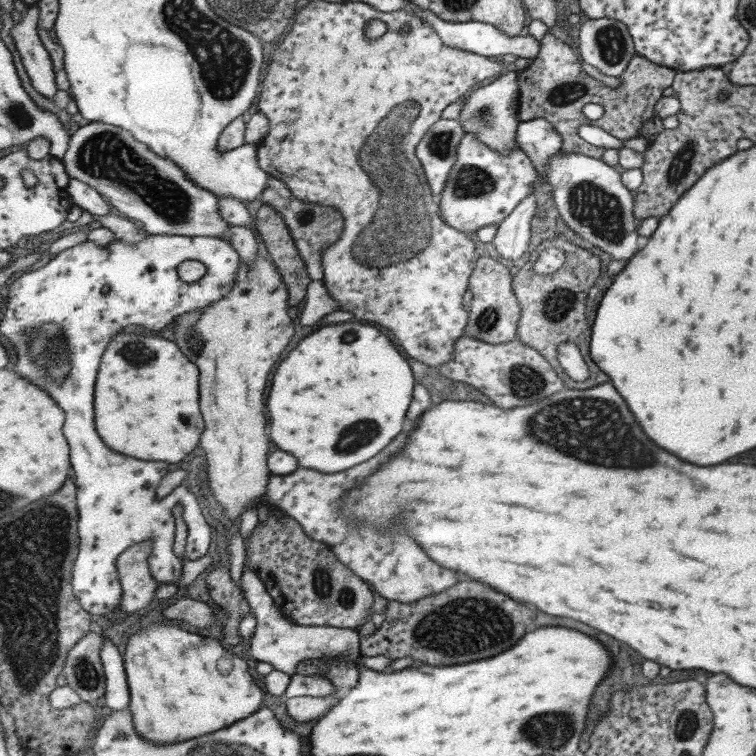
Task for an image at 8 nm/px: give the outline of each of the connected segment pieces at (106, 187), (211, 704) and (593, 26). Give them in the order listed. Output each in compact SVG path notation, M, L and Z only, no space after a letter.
M99 122L87 123L79 127L71 136L71 144L62 162L70 177L85 182L101 196L105 197L116 209L133 221L138 220L151 235L165 234L171 236L214 236L229 239L232 224L221 216L220 200L213 192L199 188L197 183L173 160L157 156L132 136L131 132L113 124Z
M159 622L146 626L131 635L124 653L124 664L128 674L127 684L132 692L130 708L135 716L136 728L147 741L155 745L175 745L183 740L205 736L227 728L263 708L265 688L261 688L257 676L249 673L249 659L252 656L236 656L223 648L217 640L191 634L175 624Z
M600 18L588 19L575 29L577 33L577 46L585 63L597 68L605 76L618 77L624 71L629 59L636 54L629 36L627 27L619 20Z

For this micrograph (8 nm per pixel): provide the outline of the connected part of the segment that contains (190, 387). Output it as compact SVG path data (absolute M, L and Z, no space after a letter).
M119 331L105 352L97 380L97 430L101 438L117 452L161 462L181 462L191 454L205 432L203 414L199 408L199 368L183 356L177 344L162 337L143 337L131 332Z

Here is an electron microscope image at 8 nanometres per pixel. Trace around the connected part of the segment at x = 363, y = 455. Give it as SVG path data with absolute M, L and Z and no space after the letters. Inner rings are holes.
M347 324L325 326L309 338L301 340L277 368L273 386L269 392L269 416L273 416L273 440L275 444L299 458L303 468L319 472L341 472L371 460L385 450L401 432L407 420L407 410L413 402L415 378L407 358L391 342L389 336L373 326Z

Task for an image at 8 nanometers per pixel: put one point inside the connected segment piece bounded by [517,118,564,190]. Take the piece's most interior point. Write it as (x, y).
(539, 139)

